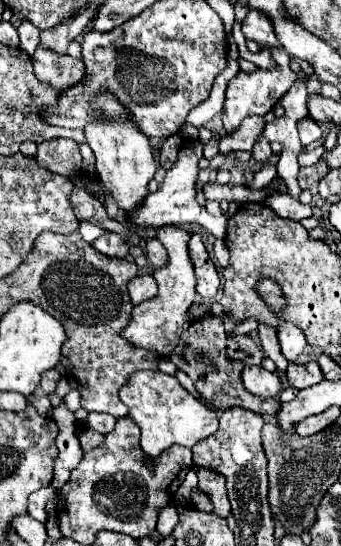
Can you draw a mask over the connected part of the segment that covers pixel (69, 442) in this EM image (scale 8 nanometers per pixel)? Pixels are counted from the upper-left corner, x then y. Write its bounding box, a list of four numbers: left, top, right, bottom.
[51,404,83,490]

